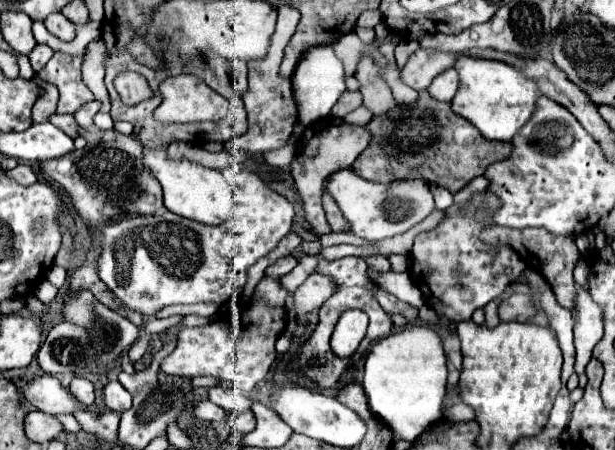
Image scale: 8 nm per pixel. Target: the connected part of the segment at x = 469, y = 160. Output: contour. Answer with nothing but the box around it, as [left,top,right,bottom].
[353,91,513,193]

